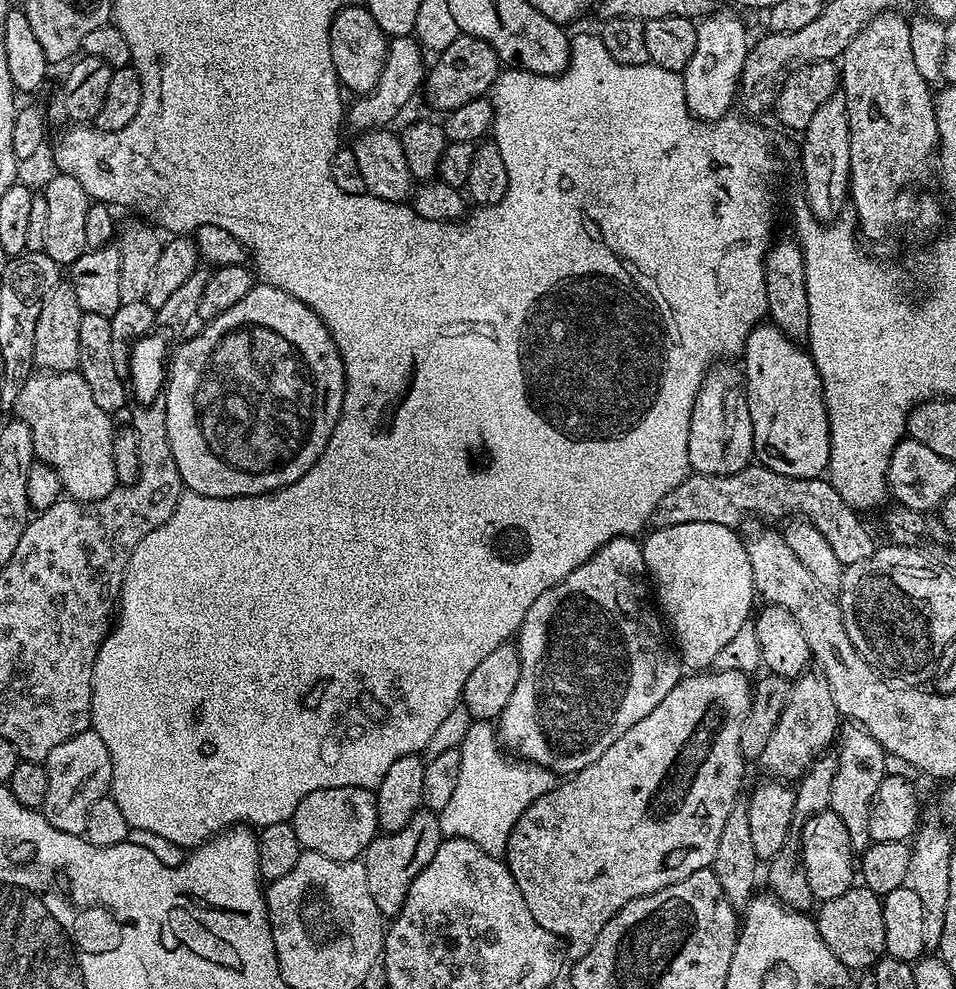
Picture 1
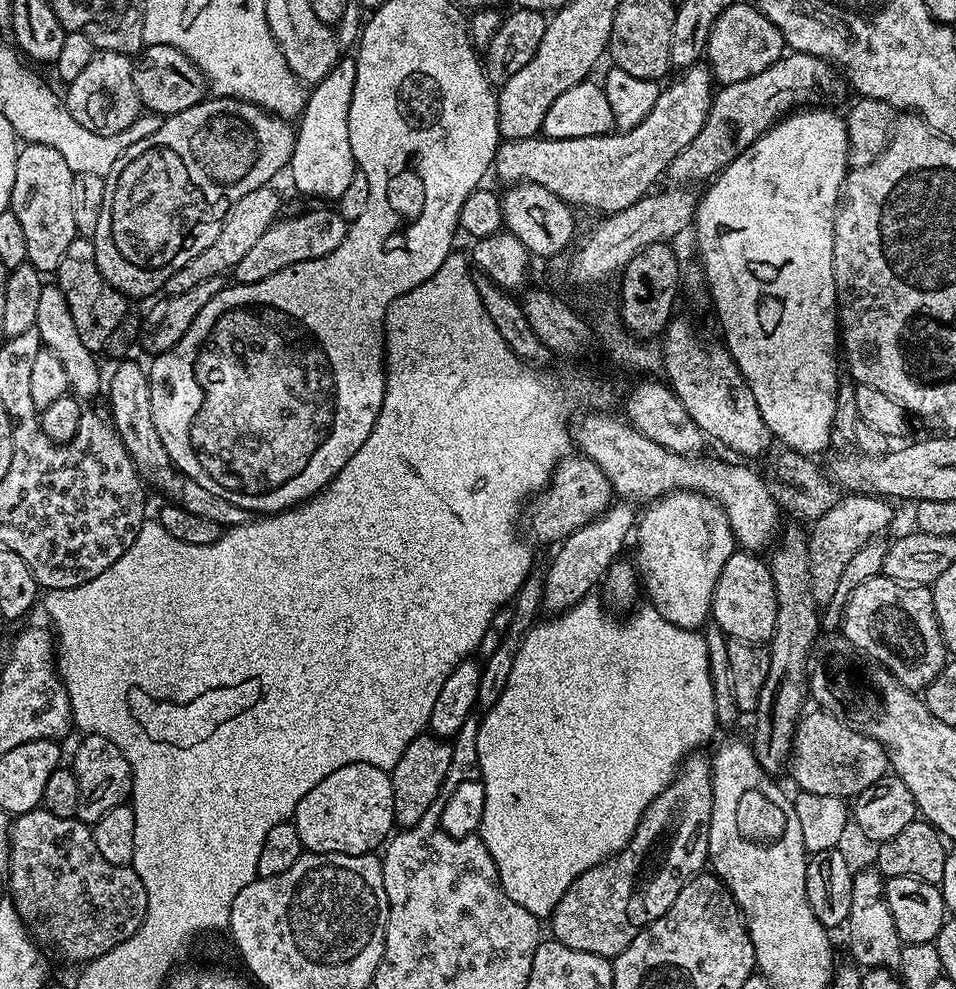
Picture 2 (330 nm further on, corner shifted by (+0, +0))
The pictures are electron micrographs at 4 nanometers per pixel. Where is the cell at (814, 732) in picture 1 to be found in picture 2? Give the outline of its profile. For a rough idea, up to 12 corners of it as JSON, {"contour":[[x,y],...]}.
{"contour":[[837,499],[808,532],[810,590],[834,598],[850,558],[887,533],[893,505]]}

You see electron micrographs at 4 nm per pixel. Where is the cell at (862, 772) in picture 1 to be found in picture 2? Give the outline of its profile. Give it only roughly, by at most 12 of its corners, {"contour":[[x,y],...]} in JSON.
{"contour":[[868,866],[850,886],[851,959],[899,969],[902,941],[886,880]]}

